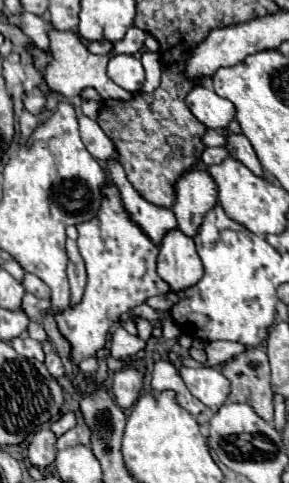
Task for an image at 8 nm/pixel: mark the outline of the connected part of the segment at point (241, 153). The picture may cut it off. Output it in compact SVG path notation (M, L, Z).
M230 134L228 136L228 150L230 150L230 156L234 160L240 160L248 170L252 170L256 176L260 178L266 178L264 174L264 168L260 166L258 158L256 158L256 152L252 148L252 144L248 142L248 138L244 134Z

